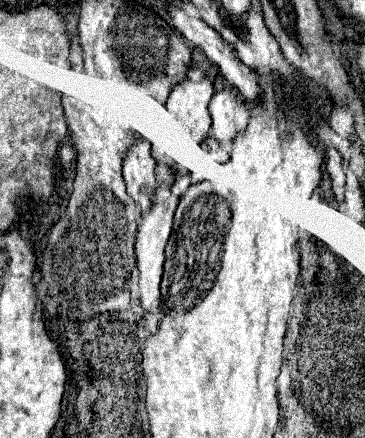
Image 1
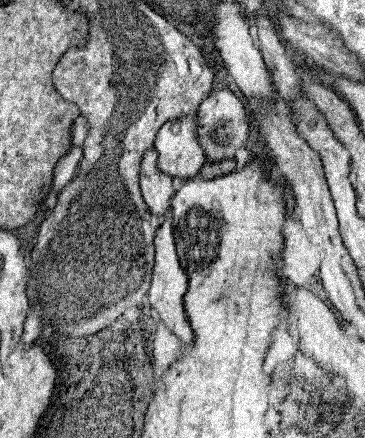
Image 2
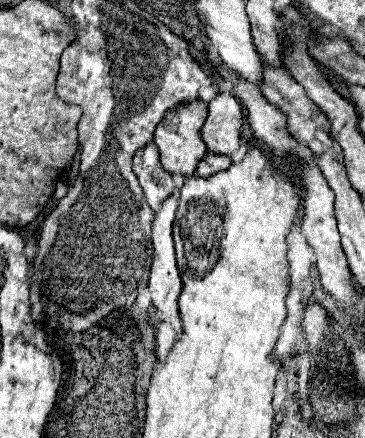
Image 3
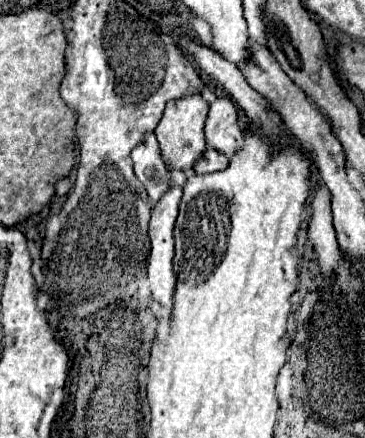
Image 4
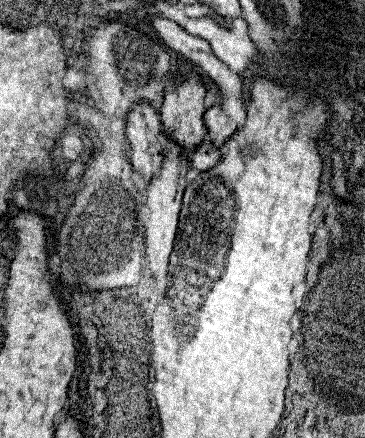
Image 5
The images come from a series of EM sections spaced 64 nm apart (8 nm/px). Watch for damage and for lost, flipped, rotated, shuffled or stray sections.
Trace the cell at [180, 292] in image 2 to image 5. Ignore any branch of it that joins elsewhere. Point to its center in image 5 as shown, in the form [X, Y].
[164, 199]

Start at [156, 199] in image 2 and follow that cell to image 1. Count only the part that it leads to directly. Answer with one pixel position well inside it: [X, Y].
[139, 170]

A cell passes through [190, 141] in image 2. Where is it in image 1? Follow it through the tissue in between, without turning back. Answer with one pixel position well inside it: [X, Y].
[187, 118]

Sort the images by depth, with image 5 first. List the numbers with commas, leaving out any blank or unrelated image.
5, 1, 4, 3, 2

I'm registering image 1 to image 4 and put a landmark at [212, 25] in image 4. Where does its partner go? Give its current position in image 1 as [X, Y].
[219, 10]

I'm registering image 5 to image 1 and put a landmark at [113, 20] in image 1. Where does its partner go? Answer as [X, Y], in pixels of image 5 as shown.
[108, 31]

